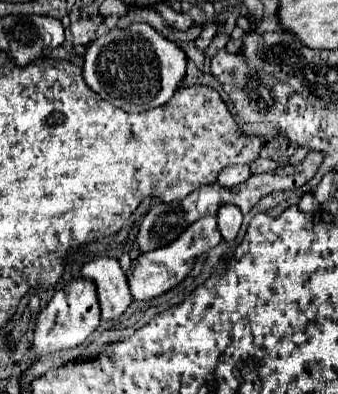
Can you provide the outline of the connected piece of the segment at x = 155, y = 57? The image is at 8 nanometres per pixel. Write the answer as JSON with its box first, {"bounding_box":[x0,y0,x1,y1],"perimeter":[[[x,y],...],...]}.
{"bounding_box":[83,23,187,111],"perimeter":[[[131,23],[125,29],[111,29],[95,39],[83,65],[85,83],[105,101],[111,101],[123,111],[147,111],[167,103],[185,77],[187,57],[169,39],[165,39],[149,23]]]}

